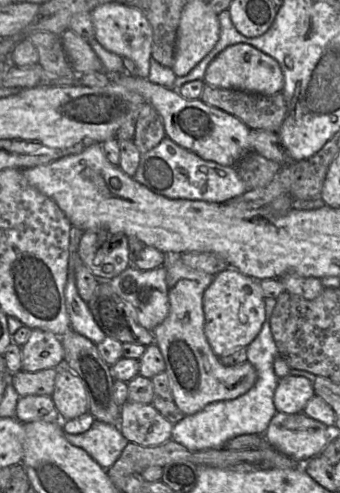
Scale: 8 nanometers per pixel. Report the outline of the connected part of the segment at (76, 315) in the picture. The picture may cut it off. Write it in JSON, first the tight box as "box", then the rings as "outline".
{"box":[65,267,106,345],"outline":[[[72,267],[68,268],[68,276],[65,285],[65,299],[70,317],[71,329],[88,338],[95,345],[100,343],[106,335],[94,320],[87,303],[80,297]]]}

